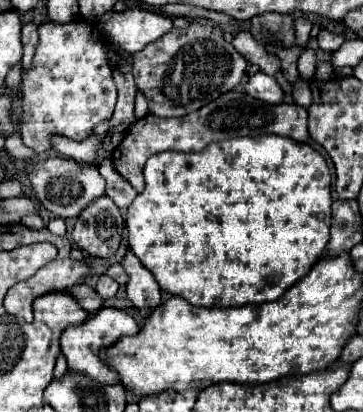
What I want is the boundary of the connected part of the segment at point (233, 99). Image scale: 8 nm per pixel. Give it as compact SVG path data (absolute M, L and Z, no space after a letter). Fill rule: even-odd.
M230 91L224 93L222 97L218 97L216 101L212 101L210 105L206 105L204 109L198 109L186 117L170 117L170 119L158 119L156 115L146 115L142 119L138 119L128 131L126 137L122 139L122 143L114 149L112 153L112 163L114 169L140 193L144 189L144 165L148 161L148 157L162 153L162 151L198 151L204 149L208 143L212 141L224 141L224 139L234 139L234 137L260 137L260 135L282 135L282 137L290 137L292 141L298 143L308 143L308 111L300 105L294 103L278 103L278 105L268 105L264 101L258 101L250 95L246 95L244 91Z

